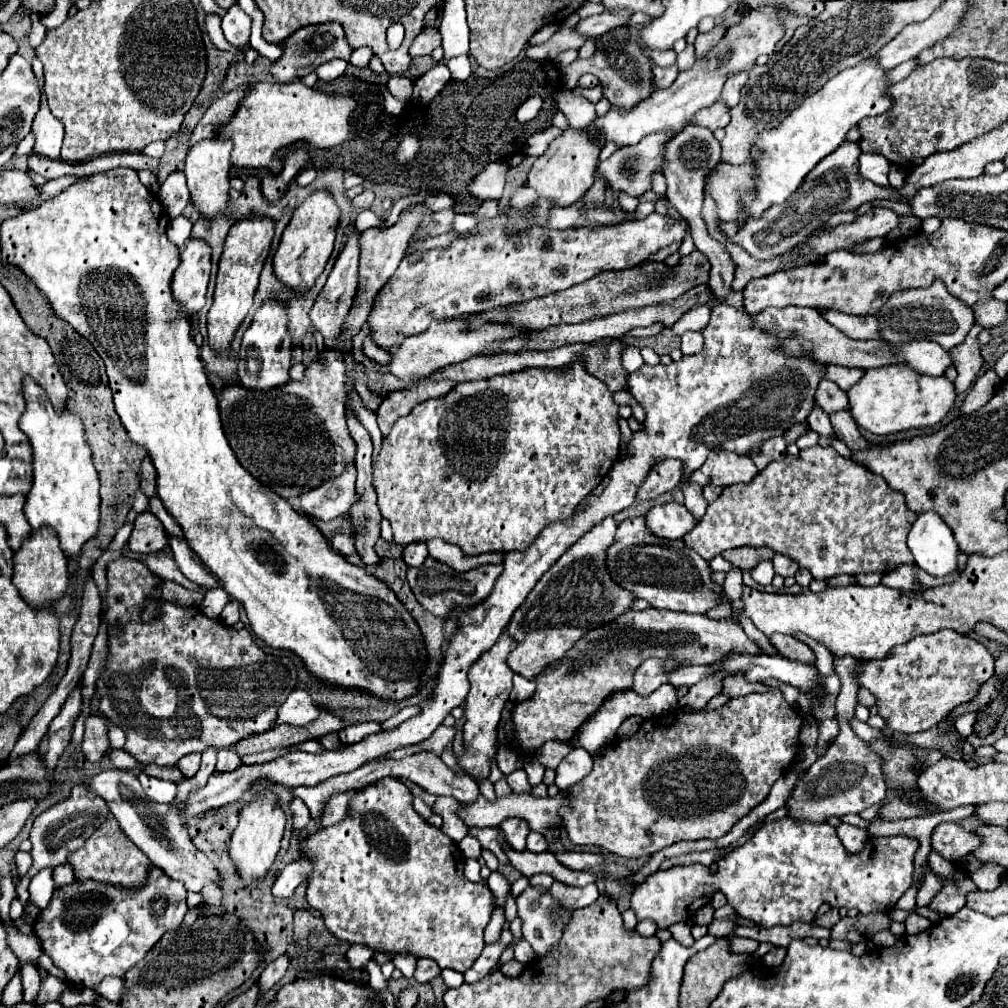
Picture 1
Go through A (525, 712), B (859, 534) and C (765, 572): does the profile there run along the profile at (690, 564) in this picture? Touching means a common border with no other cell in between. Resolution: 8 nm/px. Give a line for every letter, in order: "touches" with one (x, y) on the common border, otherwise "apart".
A: touches (677, 611)
B: touches (694, 550)
C: apart

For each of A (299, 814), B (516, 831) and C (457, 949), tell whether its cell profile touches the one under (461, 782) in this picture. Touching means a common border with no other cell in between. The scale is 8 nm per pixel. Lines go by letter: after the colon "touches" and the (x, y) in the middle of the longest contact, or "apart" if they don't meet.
A: touches (305, 805)
B: apart
C: touches (380, 779)

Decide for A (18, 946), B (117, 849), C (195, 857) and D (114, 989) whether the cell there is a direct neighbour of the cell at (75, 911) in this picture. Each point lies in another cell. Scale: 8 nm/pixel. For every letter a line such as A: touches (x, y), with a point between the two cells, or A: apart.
A: touches (39, 941)
B: touches (118, 887)
C: touches (171, 877)
D: touches (105, 976)

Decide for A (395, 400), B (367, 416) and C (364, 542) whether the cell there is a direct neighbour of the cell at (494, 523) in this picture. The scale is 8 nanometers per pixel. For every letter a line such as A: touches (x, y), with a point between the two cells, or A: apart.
A: touches (416, 405)
B: touches (380, 449)
C: touches (375, 490)

